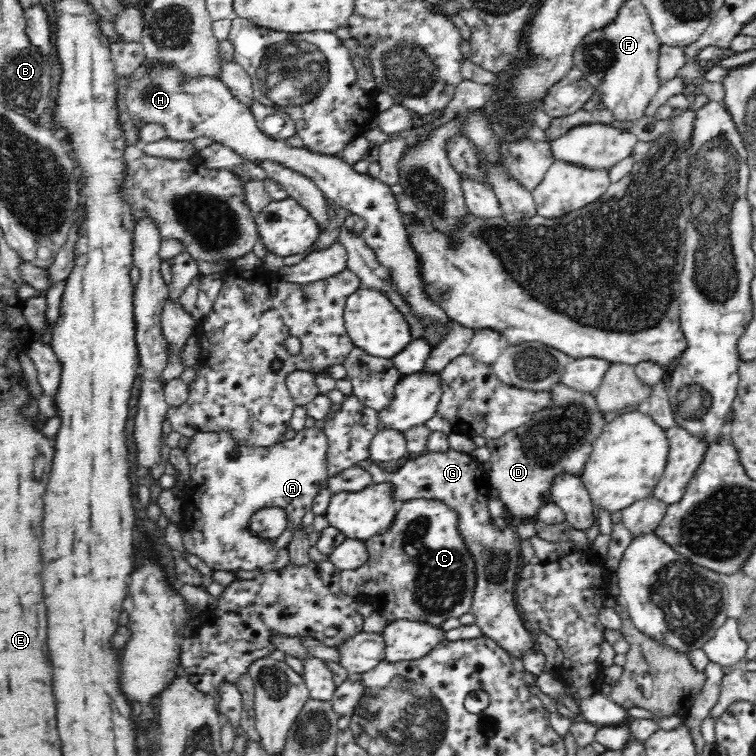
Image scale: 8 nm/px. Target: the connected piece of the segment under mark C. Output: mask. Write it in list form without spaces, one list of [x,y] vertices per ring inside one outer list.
[[[416,499],[400,503],[390,528],[382,534],[365,540],[367,560],[354,571],[339,572],[339,592],[358,602],[364,600],[388,623],[410,620],[442,629],[449,618],[459,619],[471,610],[476,576],[474,558],[466,551],[462,537],[457,531],[457,515],[454,509],[440,501]]]

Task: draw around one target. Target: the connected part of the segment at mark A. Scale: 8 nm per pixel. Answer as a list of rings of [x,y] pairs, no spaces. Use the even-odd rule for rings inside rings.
[[[315,426],[302,429],[292,439],[263,447],[242,443],[229,429],[195,432],[190,437],[188,446],[182,448],[191,472],[186,484],[186,506],[179,523],[186,552],[200,558],[214,572],[261,570],[263,566],[274,563],[278,552],[287,547],[304,514],[310,512],[313,498],[327,484],[327,446],[327,436],[323,429]],[[264,508],[281,508],[287,518],[286,528],[273,539],[256,535],[250,529],[252,516]]]

